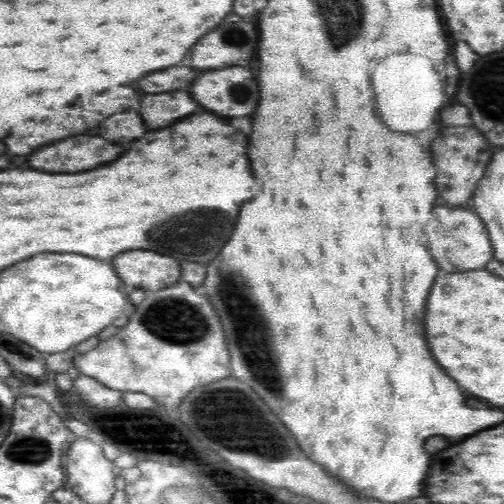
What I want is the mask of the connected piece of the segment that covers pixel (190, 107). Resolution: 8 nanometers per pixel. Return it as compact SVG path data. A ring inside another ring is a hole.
M166 92L166 94L146 94L140 100L140 116L150 130L168 128L180 118L196 114L200 106L186 92Z

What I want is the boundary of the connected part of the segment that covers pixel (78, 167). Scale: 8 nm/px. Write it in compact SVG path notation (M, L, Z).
M72 136L34 152L28 164L36 170L46 172L82 172L92 170L100 164L114 162L124 154L124 148L110 144L100 136Z

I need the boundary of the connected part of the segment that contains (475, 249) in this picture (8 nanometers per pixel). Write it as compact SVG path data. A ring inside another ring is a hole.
M442 205L432 210L425 236L434 262L446 273L466 273L484 269L493 259L492 243L480 217L467 205L465 208Z

